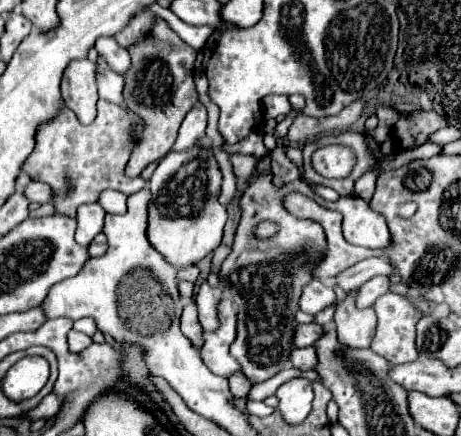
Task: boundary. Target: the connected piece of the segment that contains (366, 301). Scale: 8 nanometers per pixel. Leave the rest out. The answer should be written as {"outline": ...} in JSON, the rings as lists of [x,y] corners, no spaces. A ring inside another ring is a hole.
{"outline":[[[374,277],[370,281],[366,281],[358,293],[356,293],[356,307],[358,309],[366,309],[372,307],[374,301],[384,295],[388,291],[388,277]]]}

